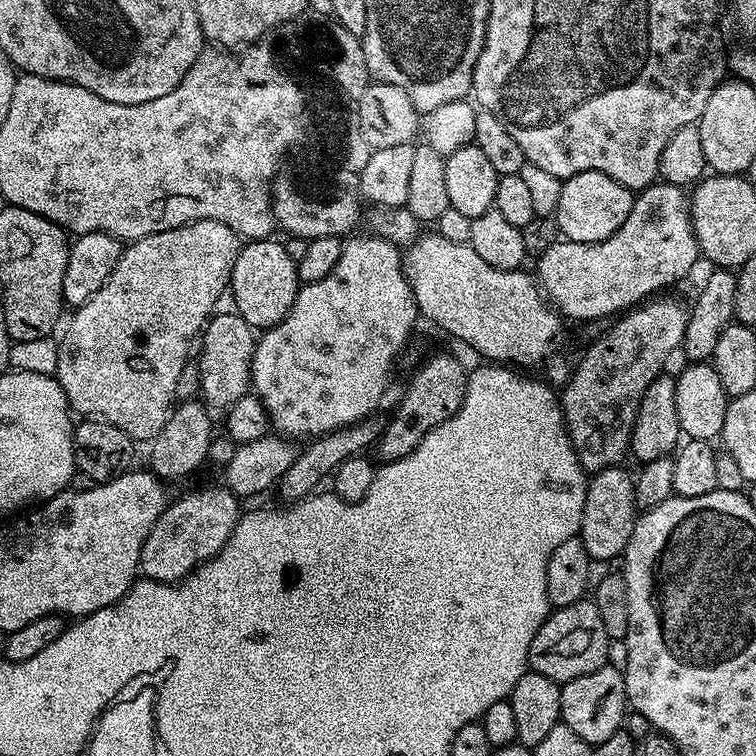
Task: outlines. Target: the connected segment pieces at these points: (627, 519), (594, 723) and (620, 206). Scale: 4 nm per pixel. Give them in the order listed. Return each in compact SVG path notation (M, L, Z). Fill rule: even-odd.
M624 466L604 468L589 479L586 502L582 506L582 522L578 533L582 546L586 546L586 554L589 560L604 559L611 562L615 561L617 558L623 557L624 548L630 542L630 534L636 525L638 509L634 498L634 486L632 485L634 476L631 471L628 473L626 469L627 467Z
M605 666L590 674L582 674L582 678L574 678L560 685L560 719L587 744L593 746L601 744L606 742L606 738L621 731L629 708L624 673L619 672L617 668Z
M583 172L574 174L564 181L562 195L558 197L558 206L554 213L559 235L574 242L602 242L610 238L626 222L632 209L633 189L614 182L601 172Z

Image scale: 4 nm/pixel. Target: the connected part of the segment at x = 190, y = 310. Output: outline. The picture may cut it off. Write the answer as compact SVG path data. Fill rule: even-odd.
M199 220L193 224L183 224L182 226L171 228L165 232L150 234L140 240L131 241L131 243L121 251L118 266L114 266L110 278L106 278L104 285L102 285L85 304L79 305L79 307L73 311L76 313L73 314L72 321L69 322L68 329L64 332L64 337L59 337L60 353L58 354L55 377L66 394L69 409L76 414L81 412L79 414L81 417L105 420L107 424L118 426L118 430L122 430L128 436L132 437L133 441L152 441L162 430L162 426L166 426L166 422L174 407L178 378L182 374L185 364L189 363L190 356L188 356L188 347L191 346L192 339L199 334L200 327L207 322L208 311L219 302L220 295L222 295L223 292L225 295L225 293L229 291L232 282L234 262L238 258L241 247L241 237L237 236L234 230L230 230L230 226L226 226L222 222L214 222L213 220Z

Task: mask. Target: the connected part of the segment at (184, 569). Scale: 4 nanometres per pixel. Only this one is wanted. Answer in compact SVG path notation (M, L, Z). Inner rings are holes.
M200 488L181 500L173 499L154 522L146 542L142 542L140 572L149 580L174 584L189 576L200 564L212 560L226 546L242 515L241 501L229 488Z

